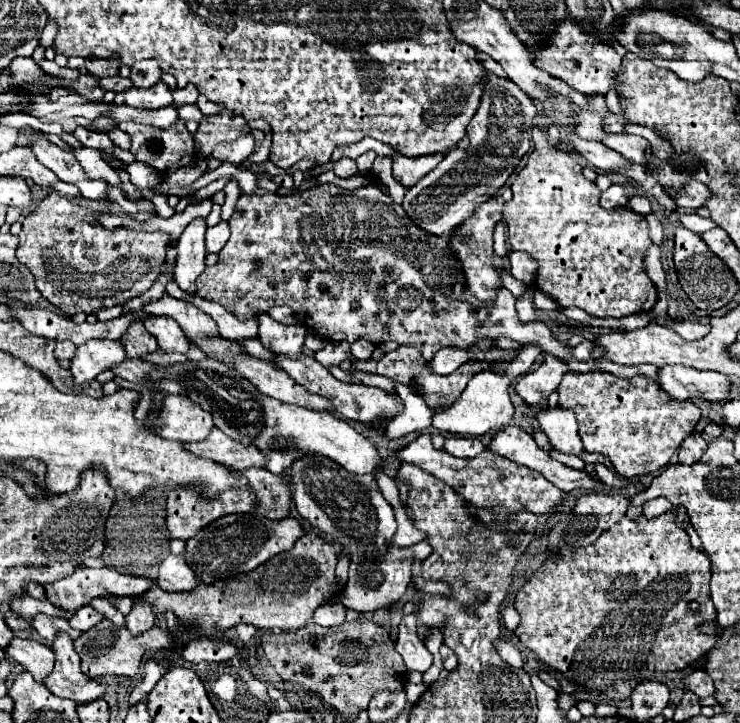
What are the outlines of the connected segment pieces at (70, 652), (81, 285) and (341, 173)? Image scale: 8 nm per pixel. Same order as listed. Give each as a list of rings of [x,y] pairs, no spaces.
[[[58,635],[52,649],[56,653],[56,665],[52,673],[44,679],[44,685],[50,693],[54,693],[56,697],[72,699],[78,705],[92,703],[106,695],[106,687],[102,681],[82,673],[80,657],[66,635]]]
[[[52,193],[34,205],[18,235],[18,261],[34,275],[40,295],[70,317],[78,311],[90,315],[116,305],[124,289],[150,289],[166,259],[166,233],[144,233],[124,227],[108,231],[102,225],[92,225],[90,219],[94,217],[102,217],[102,213],[86,211]]]
[[[340,159],[334,163],[334,173],[338,177],[352,177],[358,173],[358,167],[356,167],[356,161],[354,159]]]

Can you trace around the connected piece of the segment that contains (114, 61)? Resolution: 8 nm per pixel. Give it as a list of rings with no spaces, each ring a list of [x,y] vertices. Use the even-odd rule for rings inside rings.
[[[110,57],[110,59],[86,59],[86,69],[90,75],[94,77],[114,77],[118,75],[122,63],[118,61],[118,57]]]

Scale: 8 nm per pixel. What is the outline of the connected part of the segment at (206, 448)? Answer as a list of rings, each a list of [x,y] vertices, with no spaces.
[[[216,427],[212,429],[212,433],[206,439],[182,443],[182,447],[186,451],[194,453],[196,457],[210,459],[214,463],[220,463],[220,465],[236,469],[236,471],[244,471],[254,465],[262,467],[262,455],[258,455],[258,451],[254,451],[254,447],[242,447],[240,443],[236,443],[234,439],[230,439]]]

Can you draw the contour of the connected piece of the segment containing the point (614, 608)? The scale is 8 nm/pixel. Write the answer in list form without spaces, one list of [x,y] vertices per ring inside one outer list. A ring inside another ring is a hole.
[[[672,507],[670,511],[662,513],[660,517],[654,517],[654,519],[646,519],[644,515],[636,517],[636,519],[628,519],[628,517],[622,517],[618,523],[614,523],[610,529],[606,529],[594,543],[586,545],[586,547],[578,547],[574,551],[574,559],[572,561],[564,561],[560,559],[558,563],[546,563],[546,565],[540,565],[534,575],[520,587],[518,595],[516,595],[516,601],[514,601],[514,607],[518,609],[522,621],[516,629],[516,637],[528,647],[534,651],[534,655],[538,655],[548,667],[560,671],[568,681],[572,681],[574,685],[580,687],[580,691],[576,693],[582,701],[590,701],[594,705],[600,705],[600,703],[608,703],[610,699],[628,699],[630,697],[630,691],[642,683],[642,679],[648,679],[650,675],[658,675],[658,673],[668,673],[668,671],[680,671],[684,669],[688,663],[692,663],[694,659],[698,659],[700,655],[706,655],[720,639],[720,635],[724,633],[722,627],[718,627],[718,635],[706,635],[698,629],[698,625],[702,625],[704,621],[712,621],[716,619],[716,609],[714,609],[714,603],[710,599],[710,561],[704,553],[696,551],[692,545],[690,545],[690,537],[686,533],[690,521],[684,519],[684,521],[676,521],[676,509],[678,507]],[[696,601],[700,607],[698,607],[698,613],[694,613],[690,609],[690,603]]]

